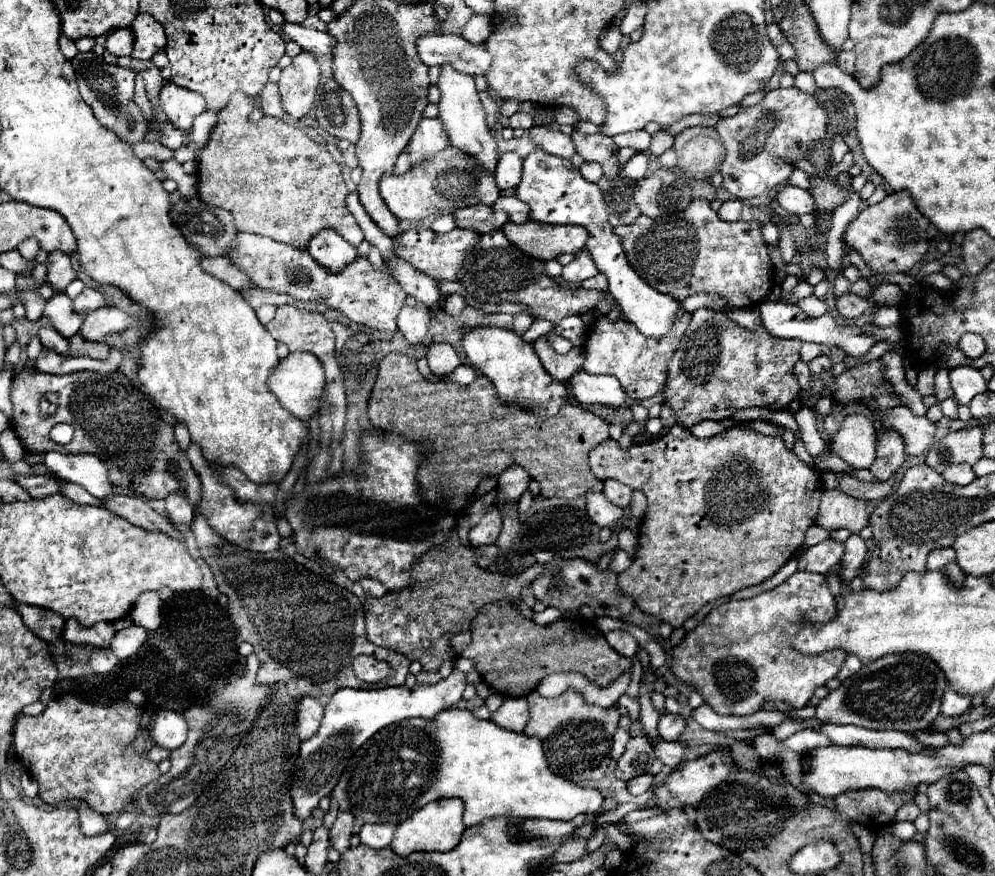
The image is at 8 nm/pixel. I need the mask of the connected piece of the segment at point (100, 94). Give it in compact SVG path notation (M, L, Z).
M79 53L75 59L71 59L75 71L77 71L77 83L81 97L91 105L95 117L113 131L119 139L127 143L139 143L147 135L147 123L141 115L141 111L135 107L133 93L135 93L135 71L125 69L119 65L109 65L103 61L103 57L89 53Z

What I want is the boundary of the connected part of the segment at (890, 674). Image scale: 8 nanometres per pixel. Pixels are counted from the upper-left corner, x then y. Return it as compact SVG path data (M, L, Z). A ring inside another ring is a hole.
M889 653L889 657L879 657L873 665L863 665L861 669L863 675L857 673L849 677L817 705L817 719L837 725L897 729L905 733L929 729L939 715L941 695L947 685L937 663L929 661L929 657L917 657L917 653Z

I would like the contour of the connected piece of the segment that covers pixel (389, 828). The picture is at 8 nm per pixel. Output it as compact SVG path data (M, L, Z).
M391 823L363 825L359 831L359 839L363 845L369 845L373 849L381 849L381 847L389 847L389 843L393 841L393 833L395 833L395 825L391 825Z

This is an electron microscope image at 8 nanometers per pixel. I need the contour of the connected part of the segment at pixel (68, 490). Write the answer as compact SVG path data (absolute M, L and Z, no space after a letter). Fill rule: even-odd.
M67 483L61 487L61 493L65 493L65 497L69 497L71 501L75 503L83 503L83 505L95 505L95 507L103 507L103 501L93 497L85 487L81 485L73 485L73 483Z

